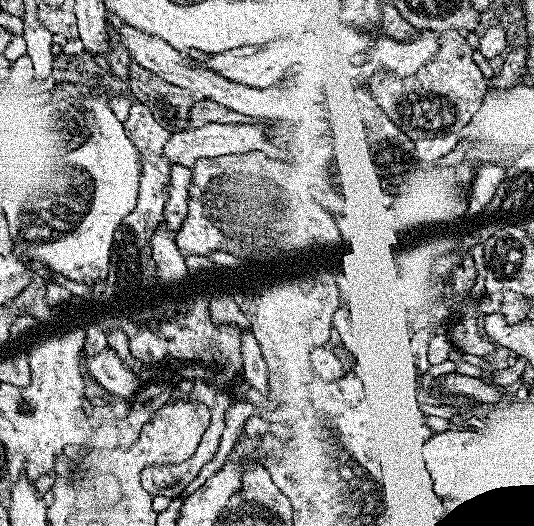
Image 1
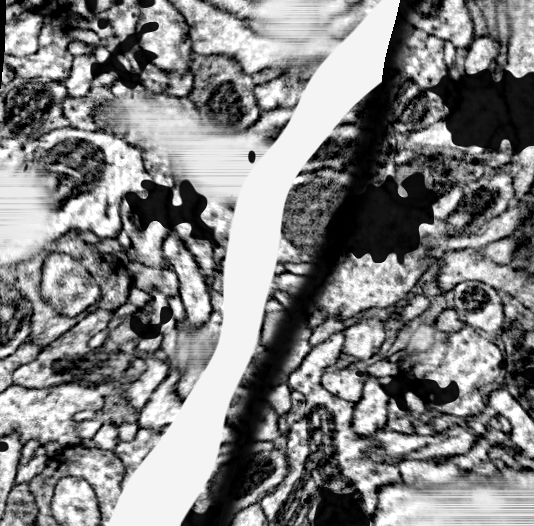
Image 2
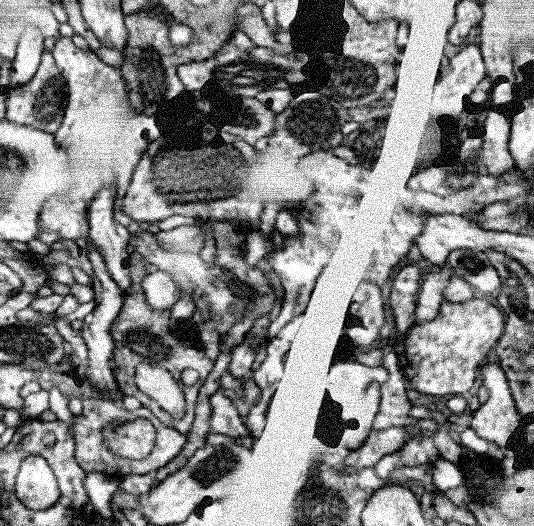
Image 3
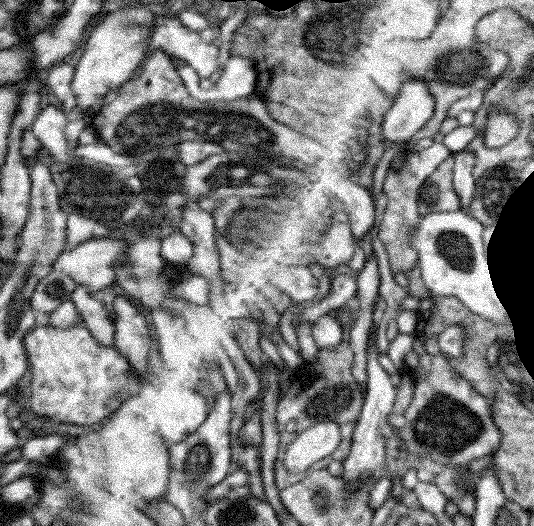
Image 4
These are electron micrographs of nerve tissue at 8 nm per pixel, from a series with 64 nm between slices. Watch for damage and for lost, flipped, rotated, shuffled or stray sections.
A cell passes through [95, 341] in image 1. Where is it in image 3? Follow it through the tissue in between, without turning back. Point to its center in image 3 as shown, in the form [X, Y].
[84, 309]

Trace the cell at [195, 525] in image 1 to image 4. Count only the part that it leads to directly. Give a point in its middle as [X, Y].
[242, 525]

